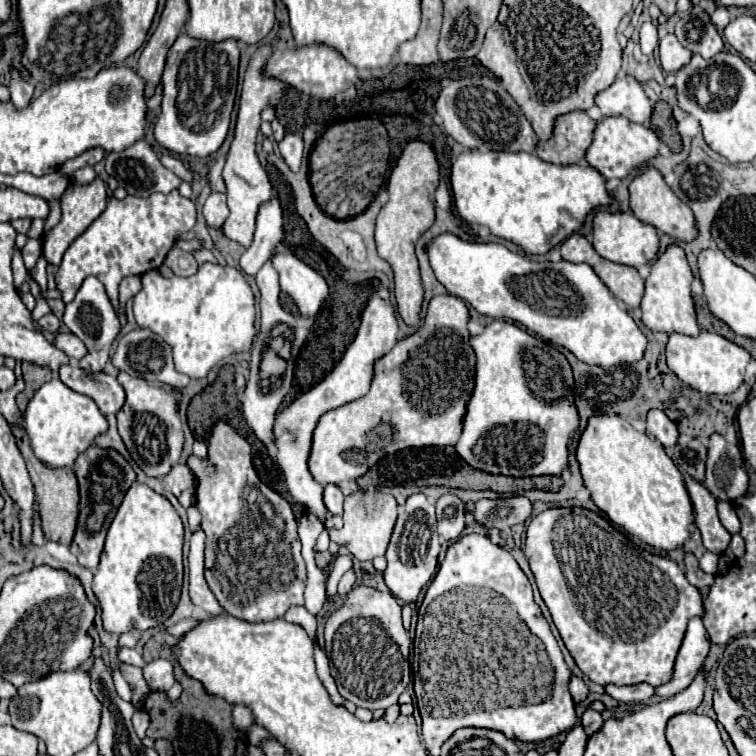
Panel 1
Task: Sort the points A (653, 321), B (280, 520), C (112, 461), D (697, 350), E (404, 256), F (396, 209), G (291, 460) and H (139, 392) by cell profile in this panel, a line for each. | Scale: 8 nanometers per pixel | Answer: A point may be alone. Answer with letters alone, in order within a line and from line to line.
A
B
C
D
E F
G
H

